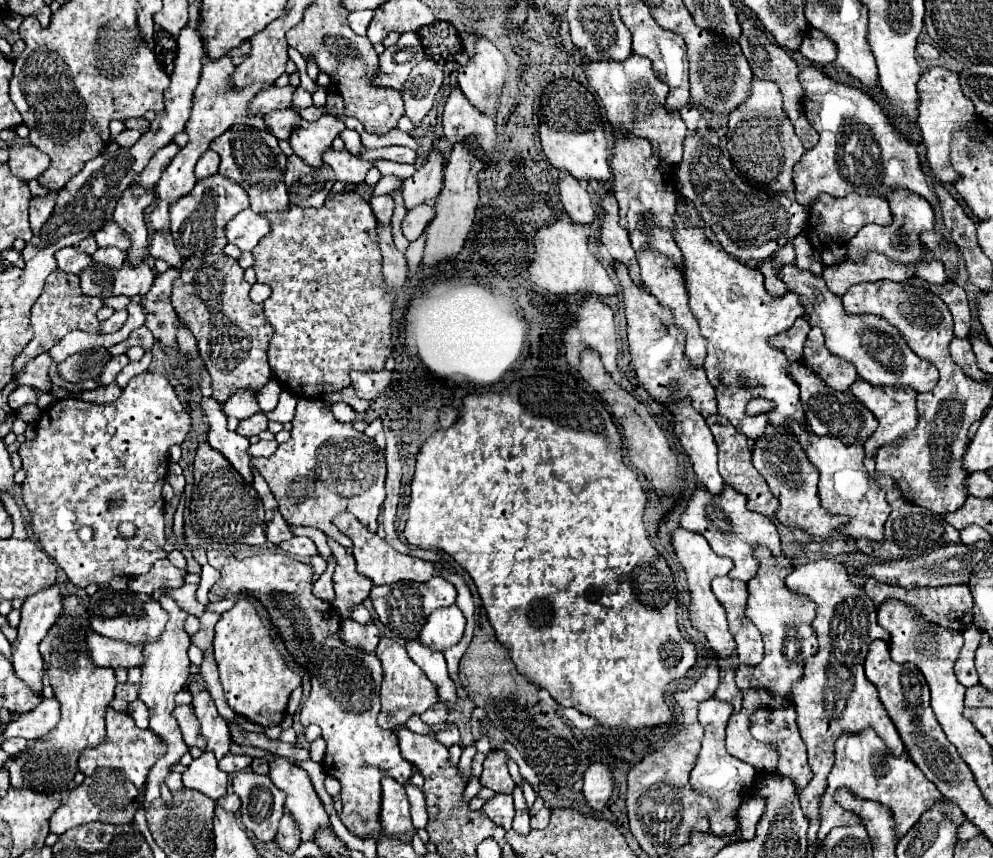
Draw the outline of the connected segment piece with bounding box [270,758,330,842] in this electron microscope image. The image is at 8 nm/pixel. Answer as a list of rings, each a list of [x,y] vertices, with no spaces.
[[[278,758],[270,764],[270,778],[280,790],[286,792],[284,810],[294,818],[302,842],[310,842],[316,838],[318,830],[330,828],[324,804],[302,768],[290,760]]]

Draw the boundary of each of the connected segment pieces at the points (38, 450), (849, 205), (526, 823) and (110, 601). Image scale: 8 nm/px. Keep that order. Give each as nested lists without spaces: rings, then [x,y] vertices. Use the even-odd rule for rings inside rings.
[[[144,372],[144,374],[138,374],[136,378],[132,378],[128,382],[128,386],[122,390],[120,398],[110,402],[110,404],[94,404],[94,402],[86,402],[86,400],[80,400],[80,398],[62,398],[62,400],[56,400],[52,402],[48,408],[42,410],[42,416],[38,418],[36,422],[36,438],[32,442],[24,442],[18,450],[20,458],[22,458],[22,466],[26,470],[26,480],[22,484],[22,498],[32,514],[32,528],[34,528],[34,534],[36,538],[40,540],[42,548],[46,550],[48,556],[52,556],[58,566],[66,572],[68,580],[74,584],[74,586],[80,586],[80,588],[86,588],[90,584],[108,584],[114,576],[124,576],[124,578],[136,578],[140,574],[146,574],[150,570],[150,566],[160,560],[160,558],[166,558],[168,554],[164,552],[164,544],[166,544],[166,538],[164,538],[164,498],[160,494],[162,490],[162,484],[166,480],[166,468],[168,468],[168,450],[170,446],[174,444],[182,444],[190,432],[190,426],[192,426],[192,420],[190,420],[190,414],[184,410],[184,406],[180,404],[172,384],[162,376],[162,374],[152,374],[152,372]],[[120,522],[132,522],[136,524],[136,534],[130,536],[130,538],[124,538],[120,532],[118,532],[118,526]],[[150,538],[158,544],[158,550],[156,552],[144,552],[140,548],[140,544]]]
[[[822,194],[810,208],[810,228],[818,232],[822,246],[846,244],[864,224],[880,224],[880,226],[892,224],[892,212],[890,212],[886,198],[858,196],[858,194],[850,194],[844,198],[832,198],[832,196]]]
[[[524,810],[524,812],[516,812],[516,816],[514,816],[514,824],[512,824],[512,830],[518,832],[518,834],[522,834],[522,836],[530,832],[530,816],[528,816],[526,810]]]
[[[98,590],[90,598],[88,614],[90,614],[90,628],[94,632],[110,640],[126,640],[128,644],[156,642],[166,624],[166,612],[160,608],[160,604],[152,596],[136,594],[136,592]]]

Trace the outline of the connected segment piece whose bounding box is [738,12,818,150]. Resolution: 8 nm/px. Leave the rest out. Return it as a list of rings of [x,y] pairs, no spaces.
[[[738,12],[738,18],[740,18],[740,24],[742,24],[742,36],[740,36],[740,46],[742,46],[742,54],[746,56],[752,72],[754,72],[754,78],[760,78],[760,80],[774,80],[784,96],[784,110],[798,134],[798,138],[802,140],[804,148],[810,150],[816,146],[818,142],[818,134],[814,132],[814,128],[808,124],[806,116],[804,116],[804,108],[802,108],[802,100],[804,100],[804,88],[800,86],[800,80],[798,80],[798,66],[796,62],[780,48],[776,46],[774,42],[770,42],[770,38],[758,28],[754,26],[748,18],[744,18],[742,12]]]

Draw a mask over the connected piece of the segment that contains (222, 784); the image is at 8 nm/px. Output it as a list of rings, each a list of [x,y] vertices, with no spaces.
[[[204,752],[200,758],[196,758],[182,774],[182,780],[186,788],[198,790],[212,800],[222,798],[228,786],[228,774],[218,768],[218,762],[212,752]]]

